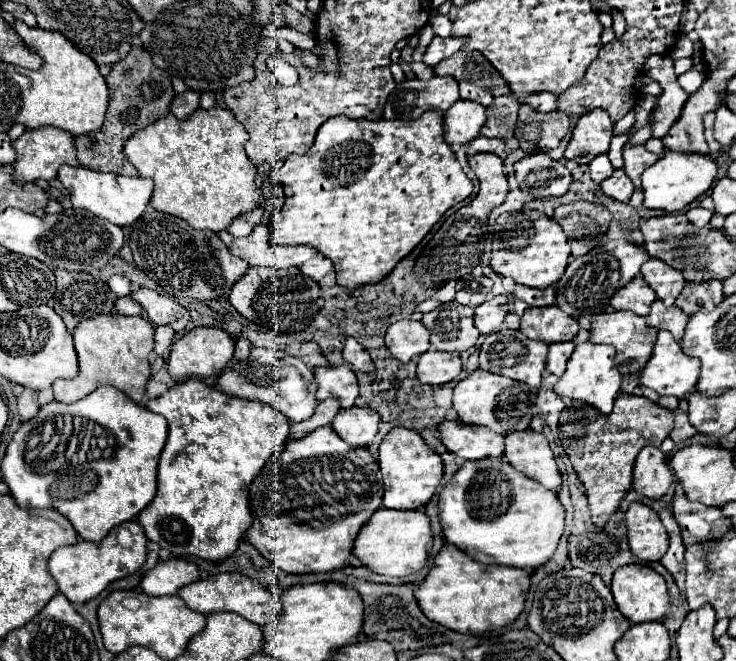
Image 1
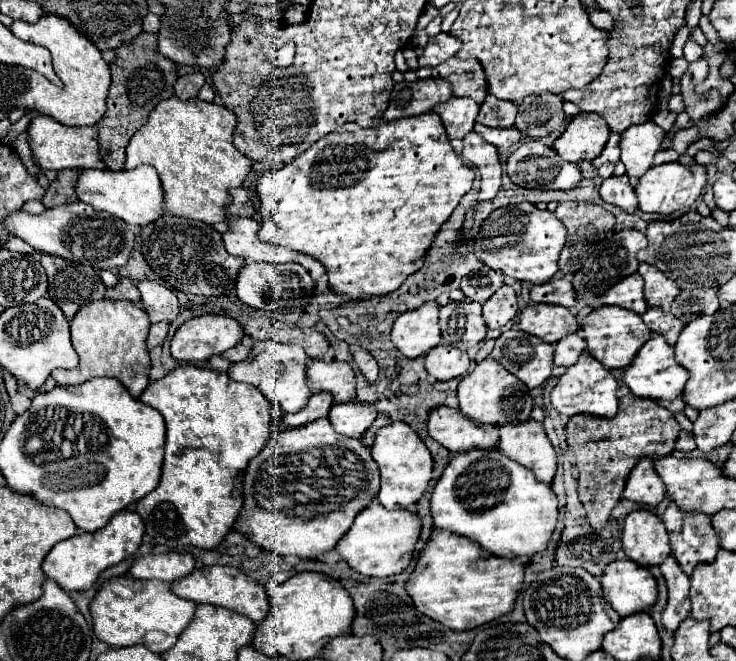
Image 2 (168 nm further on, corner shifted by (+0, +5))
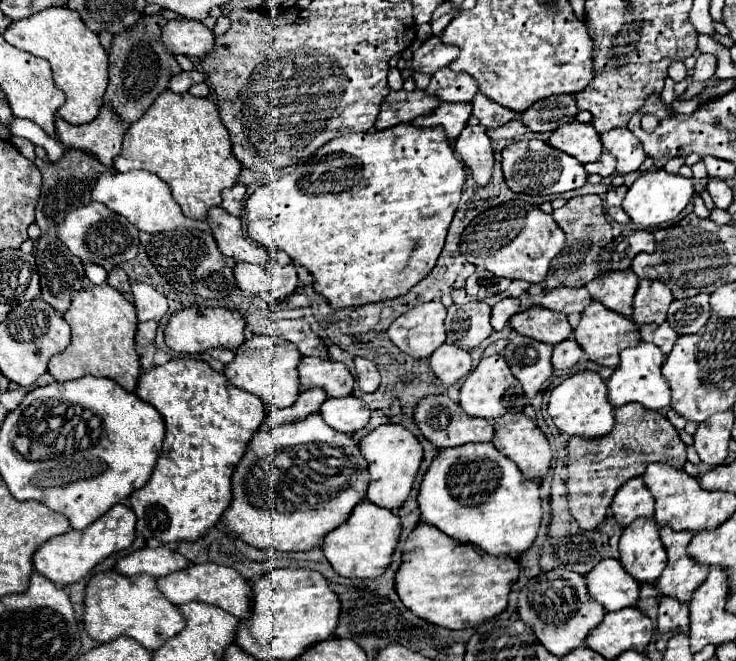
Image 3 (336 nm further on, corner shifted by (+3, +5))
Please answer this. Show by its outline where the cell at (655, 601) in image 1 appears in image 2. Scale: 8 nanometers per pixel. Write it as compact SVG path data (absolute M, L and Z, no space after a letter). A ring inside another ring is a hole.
M612 561L600 581L606 601L620 617L648 611L658 599L658 581L646 567L634 561Z

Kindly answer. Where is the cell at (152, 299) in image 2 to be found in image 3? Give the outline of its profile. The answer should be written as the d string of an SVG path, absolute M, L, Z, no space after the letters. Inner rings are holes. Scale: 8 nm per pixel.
M137 283L131 287L131 293L139 321L159 321L167 313L167 299L151 285Z

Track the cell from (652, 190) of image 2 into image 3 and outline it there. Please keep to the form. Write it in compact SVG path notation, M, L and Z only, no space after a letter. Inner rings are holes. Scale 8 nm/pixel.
M651 169L643 173L627 191L623 199L623 209L631 217L635 225L641 225L643 229L657 229L665 227L669 221L673 221L691 201L693 197L693 181L681 175L671 175L665 169Z

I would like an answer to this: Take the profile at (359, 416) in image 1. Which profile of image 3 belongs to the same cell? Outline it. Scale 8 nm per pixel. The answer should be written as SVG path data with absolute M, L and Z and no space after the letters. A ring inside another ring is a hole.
M353 395L341 399L327 399L321 405L319 413L329 427L347 435L353 435L355 431L363 429L369 421L369 407Z

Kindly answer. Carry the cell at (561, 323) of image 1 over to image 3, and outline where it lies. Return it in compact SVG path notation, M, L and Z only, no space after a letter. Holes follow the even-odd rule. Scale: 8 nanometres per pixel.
M531 307L523 313L517 313L515 317L511 317L509 325L519 335L525 335L549 345L557 345L563 339L569 339L571 335L567 317L563 313L555 313L545 307Z

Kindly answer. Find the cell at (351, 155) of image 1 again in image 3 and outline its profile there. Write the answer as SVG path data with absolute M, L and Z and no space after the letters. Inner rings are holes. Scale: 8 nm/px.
M411 123L395 125L385 131L369 131L369 133L343 133L341 137L325 143L321 149L317 149L315 157L311 163L297 165L297 169L285 177L281 177L275 183L259 187L245 203L245 213L247 213L247 235L263 247L273 247L285 251L295 265L303 265L311 275L313 275L313 289L323 295L333 309L345 309L345 307L361 307L369 303L379 303L379 301L389 301L395 297L405 295L413 285L417 285L421 279L425 279L435 263L437 257L441 255L441 249L445 245L445 235L451 225L451 219L457 211L463 183L467 177L467 169L463 163L455 157L449 139L441 127L429 127L429 129L419 129L413 127Z

